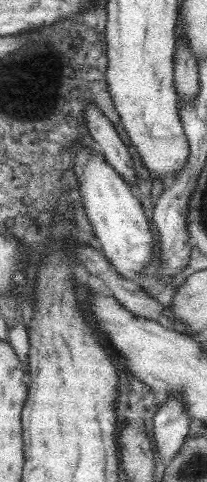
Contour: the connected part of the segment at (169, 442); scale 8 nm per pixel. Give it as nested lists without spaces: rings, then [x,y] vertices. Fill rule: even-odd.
[[[169,398],[161,403],[152,417],[155,449],[161,459],[171,460],[187,437],[190,419],[181,402]]]

